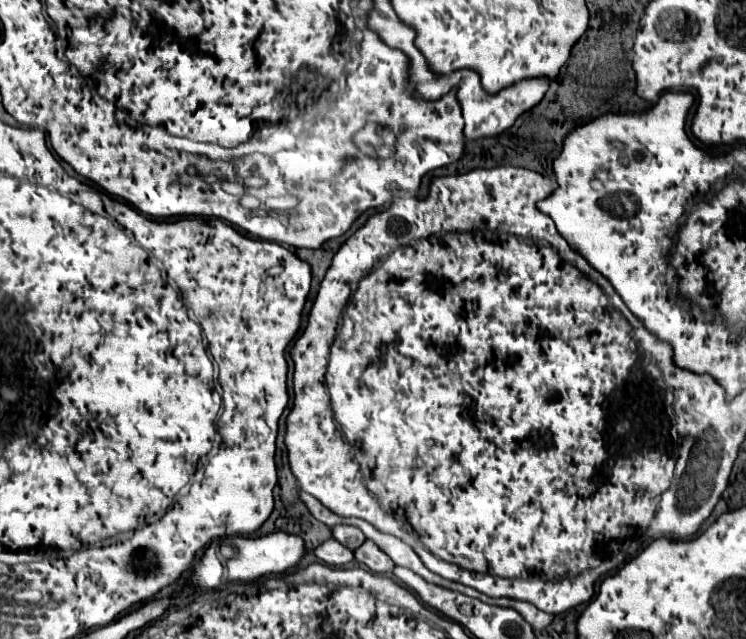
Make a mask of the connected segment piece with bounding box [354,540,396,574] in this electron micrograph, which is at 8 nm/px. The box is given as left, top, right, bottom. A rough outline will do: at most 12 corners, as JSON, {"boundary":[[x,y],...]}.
{"boundary":[[372,540],[354,556],[372,572],[390,574],[396,566]]}

